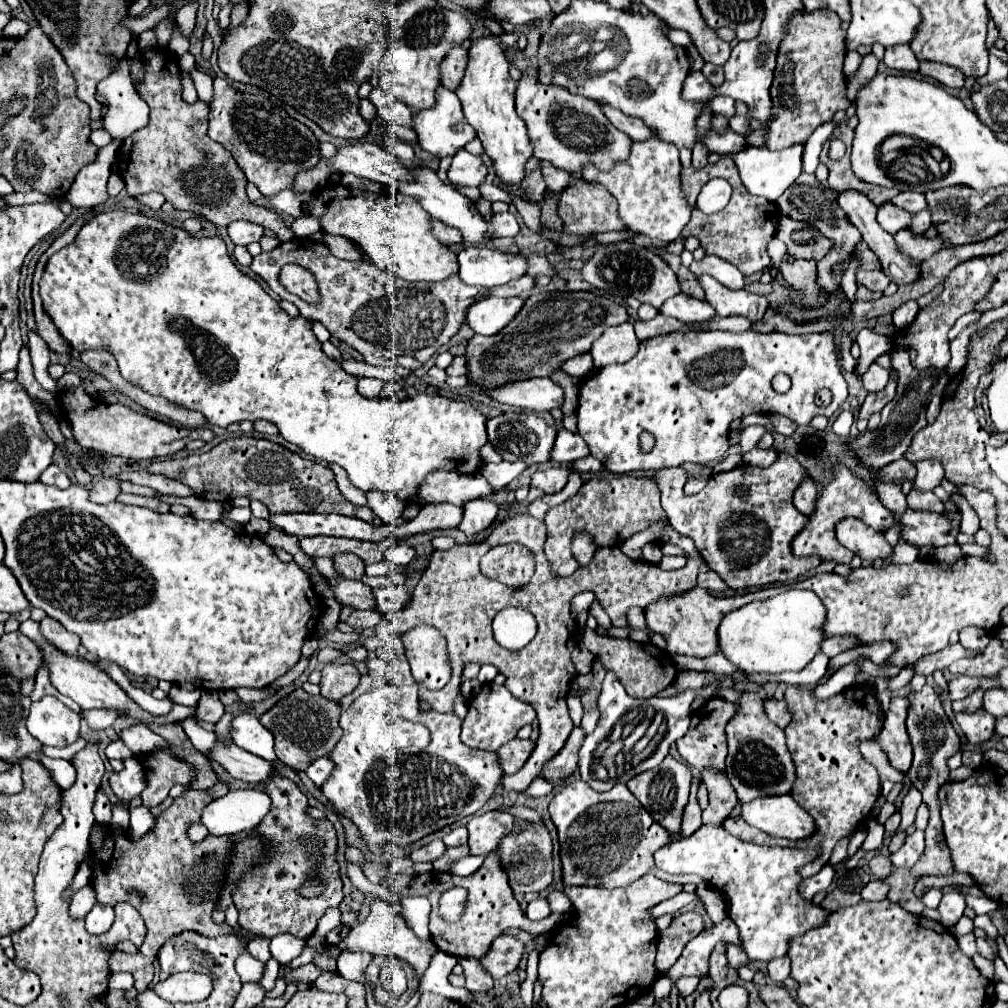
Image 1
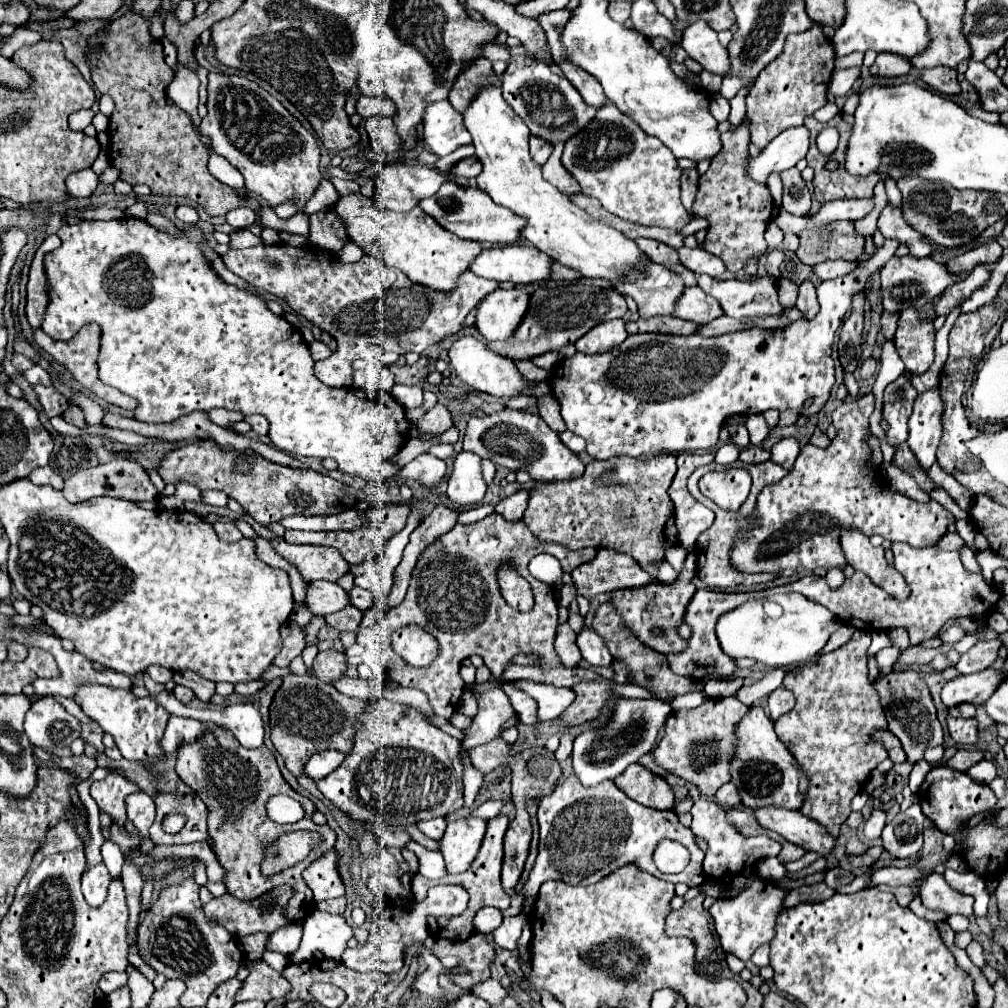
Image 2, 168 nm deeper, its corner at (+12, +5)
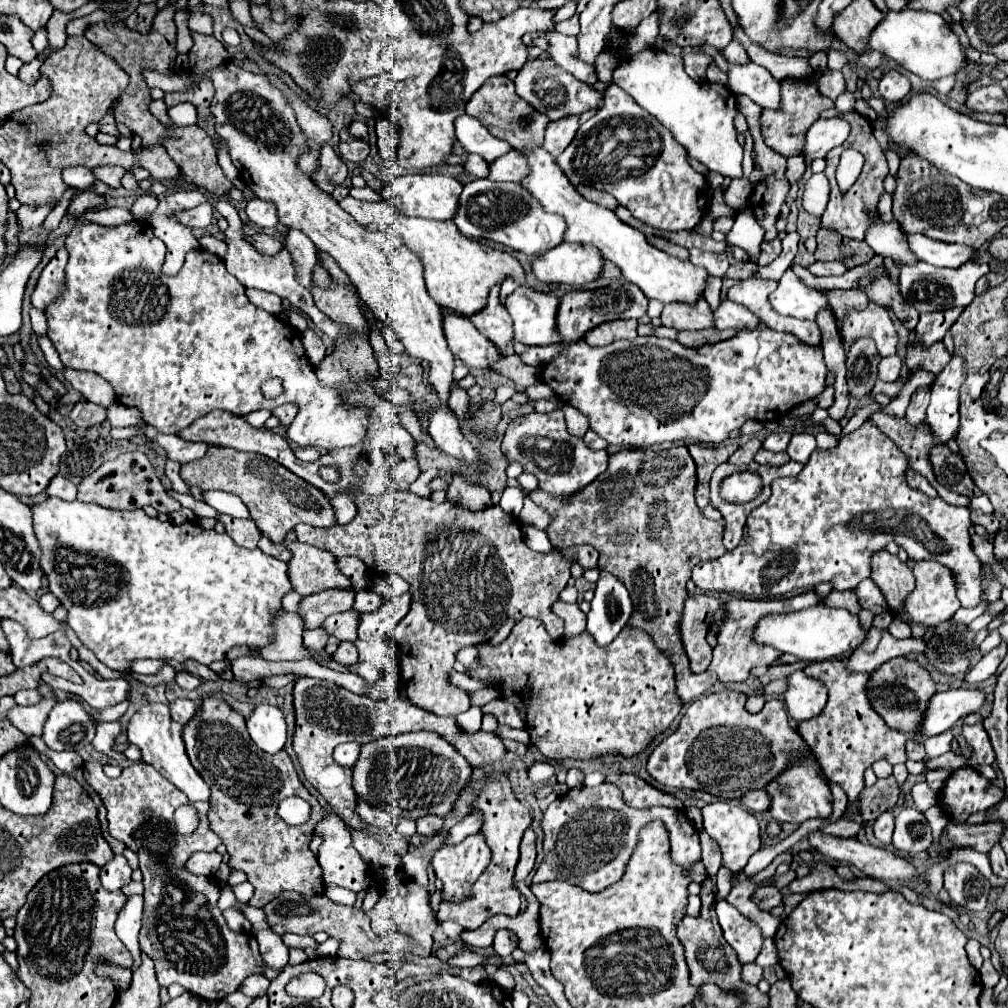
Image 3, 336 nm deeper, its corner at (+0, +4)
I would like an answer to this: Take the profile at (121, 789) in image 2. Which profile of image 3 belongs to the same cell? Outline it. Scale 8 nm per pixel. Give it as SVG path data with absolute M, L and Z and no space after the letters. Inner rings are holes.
M86 762L84 778L100 794L100 798L108 810L110 834L138 854L140 870L144 874L144 918L142 918L142 930L140 930L140 948L154 960L160 986L168 988L170 984L176 982L176 984L184 986L188 992L192 992L208 1002L218 1002L218 1000L224 1000L228 994L236 992L240 988L242 980L250 974L264 974L264 976L272 978L274 972L264 964L264 960L258 952L256 938L250 934L236 934L236 932L228 930L222 910L216 906L216 900L220 896L218 880L208 878L208 876L192 876L190 872L184 870L184 862L188 860L190 854L194 854L198 850L216 850L222 844L220 836L214 836L212 828L208 828L210 804L196 802L194 806L202 820L198 830L192 836L178 836L174 822L172 822L172 812L178 806L186 804L188 798L170 780L160 778L158 772L150 764L134 762L134 764L126 766L118 778L108 778L102 772L100 762ZM144 808L150 808L152 812L148 816L144 816L142 814Z

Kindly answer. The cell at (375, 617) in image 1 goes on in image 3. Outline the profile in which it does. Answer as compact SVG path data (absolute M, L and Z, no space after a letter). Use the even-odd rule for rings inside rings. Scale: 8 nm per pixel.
M348 610L340 614L332 614L326 618L324 628L328 634L334 634L338 640L354 642L358 638L358 612Z

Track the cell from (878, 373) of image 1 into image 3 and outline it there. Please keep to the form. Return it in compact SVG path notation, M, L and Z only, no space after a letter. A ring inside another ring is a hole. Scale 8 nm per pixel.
M890 356L890 358L882 358L878 364L878 378L884 382L894 382L898 380L902 370L902 360L900 356Z

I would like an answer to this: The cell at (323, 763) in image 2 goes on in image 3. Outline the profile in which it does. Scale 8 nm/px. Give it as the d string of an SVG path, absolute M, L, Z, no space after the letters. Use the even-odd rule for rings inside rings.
M354 742L340 744L334 748L334 760L336 760L336 764L340 764L344 768L352 768L356 764L358 756L360 756L360 744L354 744Z

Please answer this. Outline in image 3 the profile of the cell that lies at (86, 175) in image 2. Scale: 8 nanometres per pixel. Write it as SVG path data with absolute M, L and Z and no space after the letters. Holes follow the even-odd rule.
M74 166L74 168L68 168L64 170L64 182L68 182L72 188L78 188L78 190L88 190L94 186L96 178L92 174L90 168L84 168L84 166Z

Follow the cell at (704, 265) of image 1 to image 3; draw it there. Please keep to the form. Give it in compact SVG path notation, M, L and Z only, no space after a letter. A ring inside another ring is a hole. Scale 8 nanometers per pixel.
M698 248L690 250L690 262L708 270L710 276L724 276L728 270L726 252L702 252Z

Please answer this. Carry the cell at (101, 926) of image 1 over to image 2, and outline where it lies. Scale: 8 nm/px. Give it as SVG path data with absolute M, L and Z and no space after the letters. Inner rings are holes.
M104 863L90 867L82 875L82 893L84 893L90 907L100 907L100 903L104 903L110 881L112 881L112 877L110 877Z

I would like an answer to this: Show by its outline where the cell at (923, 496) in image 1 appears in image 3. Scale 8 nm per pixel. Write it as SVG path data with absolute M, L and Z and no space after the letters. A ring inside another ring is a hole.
M908 470L908 472L906 472L906 480L908 480L908 486L910 486L910 488L920 490L920 492L924 492L924 494L926 494L926 496L930 496L930 498L938 496L938 494L936 494L936 490L930 486L930 482L928 482L924 476L920 476L918 472Z

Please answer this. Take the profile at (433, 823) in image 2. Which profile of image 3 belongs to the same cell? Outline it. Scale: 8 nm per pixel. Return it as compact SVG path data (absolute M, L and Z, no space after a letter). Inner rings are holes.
M424 816L424 818L416 820L416 826L418 826L418 834L432 838L444 826L444 818L440 818L440 816Z

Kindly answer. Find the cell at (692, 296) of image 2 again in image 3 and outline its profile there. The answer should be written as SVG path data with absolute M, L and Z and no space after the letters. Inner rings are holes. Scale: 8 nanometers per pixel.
M722 300L720 306L714 310L714 326L724 330L724 328L756 328L760 320L742 304Z

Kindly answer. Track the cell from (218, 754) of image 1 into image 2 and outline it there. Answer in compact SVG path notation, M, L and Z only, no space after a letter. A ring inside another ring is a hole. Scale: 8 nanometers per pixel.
M170 715L168 727L166 727L166 733L164 733L164 739L162 739L162 747L164 747L164 751L168 751L168 755L172 755L172 753L178 751L182 741L190 743L198 735L202 735L204 731L208 731L208 725L204 725L202 721Z

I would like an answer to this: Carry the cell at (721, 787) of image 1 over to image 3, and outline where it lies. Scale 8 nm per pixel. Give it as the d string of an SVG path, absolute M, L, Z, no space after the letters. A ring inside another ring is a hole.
M754 790L754 792L746 792L742 798L740 798L742 806L752 810L752 812L766 812L770 808L770 798L764 790Z

